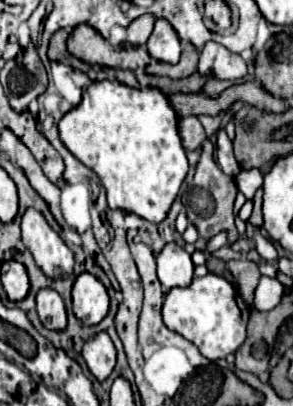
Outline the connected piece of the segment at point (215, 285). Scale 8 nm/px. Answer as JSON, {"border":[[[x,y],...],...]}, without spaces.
{"border":[[[208,273],[204,277],[194,277],[188,287],[174,287],[166,293],[162,305],[164,325],[188,341],[192,341],[200,353],[210,359],[224,359],[234,355],[236,349],[246,339],[246,323],[250,317],[250,307],[242,301],[238,291],[220,275]]]}

